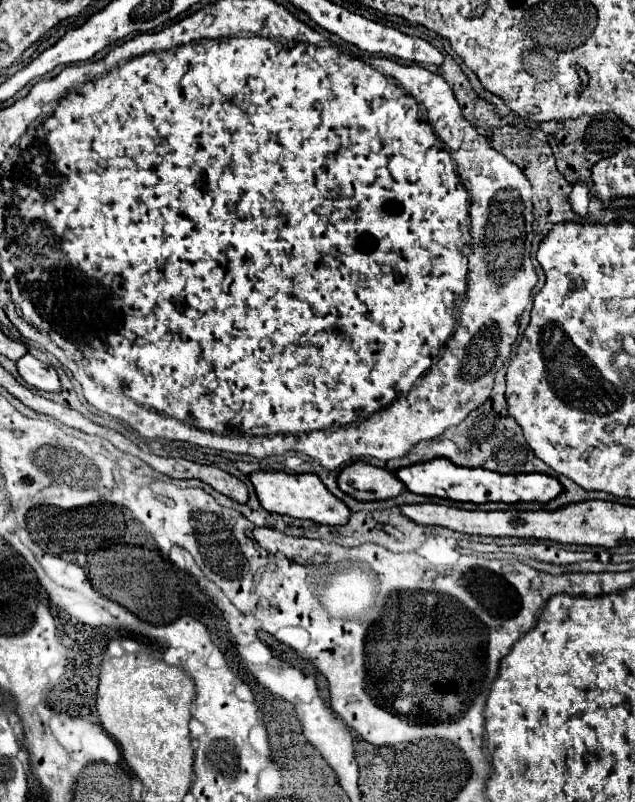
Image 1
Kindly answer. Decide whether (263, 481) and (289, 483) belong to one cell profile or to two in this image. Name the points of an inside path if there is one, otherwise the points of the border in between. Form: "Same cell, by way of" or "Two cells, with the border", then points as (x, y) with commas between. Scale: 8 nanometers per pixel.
Same cell, by way of (276, 481)

